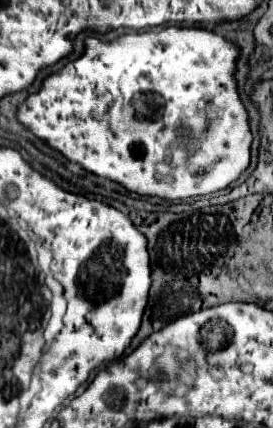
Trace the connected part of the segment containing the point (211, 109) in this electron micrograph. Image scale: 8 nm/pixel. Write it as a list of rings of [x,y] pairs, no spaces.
[[[163,25],[149,29],[149,31],[135,31],[135,33],[127,33],[121,35],[113,41],[99,41],[99,39],[87,39],[87,47],[83,57],[79,57],[77,61],[67,63],[59,73],[51,75],[45,79],[43,89],[35,95],[31,95],[17,111],[17,117],[23,125],[27,125],[37,137],[41,137],[43,141],[47,141],[53,149],[61,151],[67,159],[79,163],[83,169],[105,177],[105,179],[113,179],[117,183],[121,183],[125,189],[139,193],[139,195],[155,195],[161,199],[187,199],[187,197],[195,197],[195,195],[209,195],[215,191],[225,189],[231,181],[235,181],[239,177],[239,173],[249,165],[249,155],[251,155],[251,133],[249,133],[249,125],[247,125],[247,111],[237,95],[237,87],[235,87],[235,79],[233,79],[233,71],[235,71],[235,61],[239,57],[239,49],[223,39],[217,33],[211,33],[202,26],[181,27],[177,25]]]

